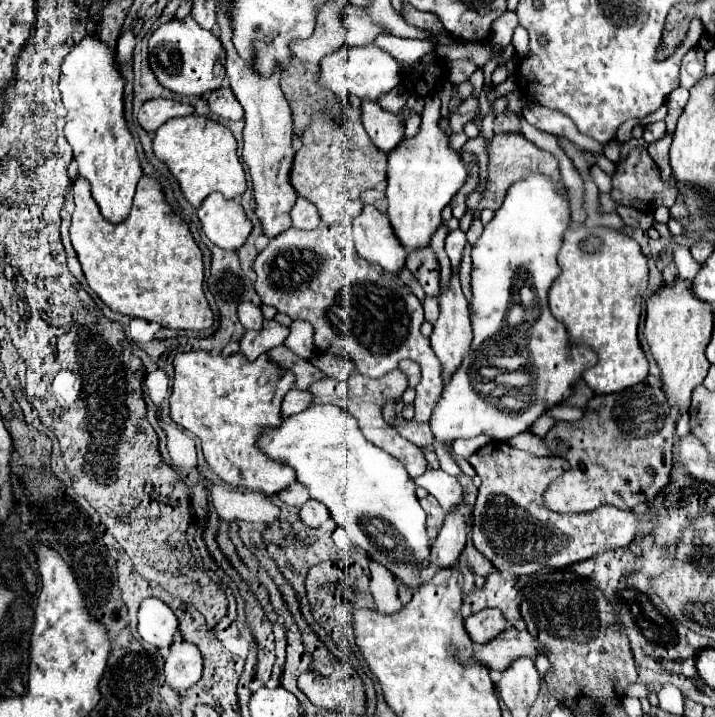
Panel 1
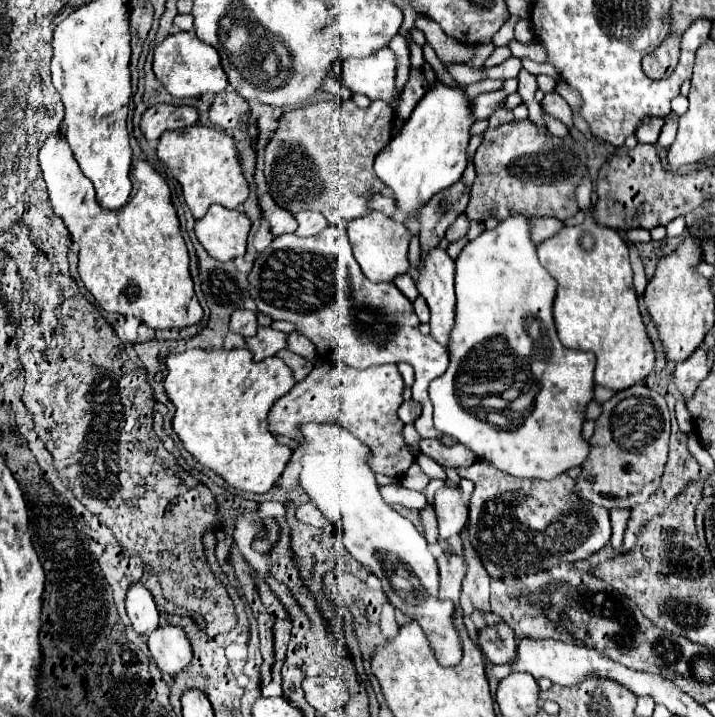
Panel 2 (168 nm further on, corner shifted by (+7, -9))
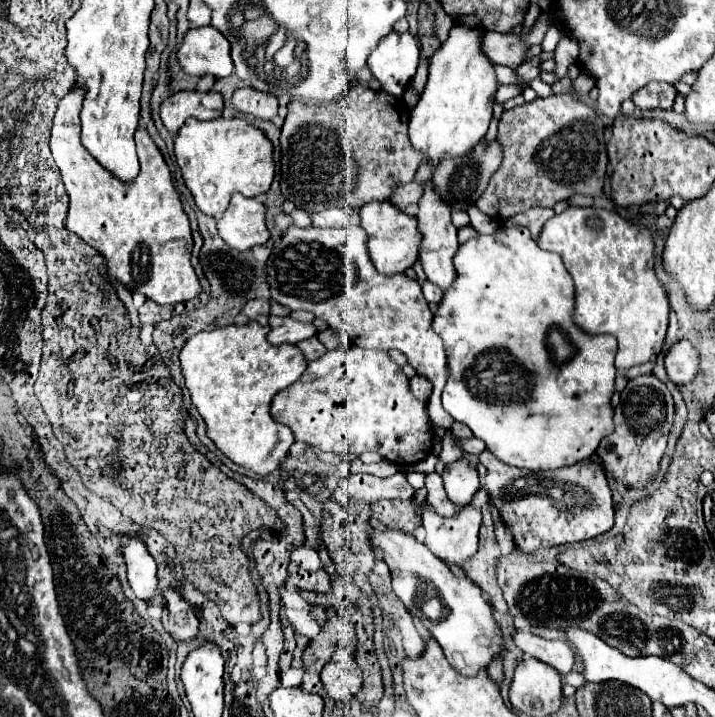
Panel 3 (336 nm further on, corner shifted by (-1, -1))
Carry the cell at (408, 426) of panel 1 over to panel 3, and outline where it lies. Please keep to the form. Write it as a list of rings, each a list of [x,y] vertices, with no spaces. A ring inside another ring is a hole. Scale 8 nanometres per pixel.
[[[471,437],[471,439],[463,439],[461,441],[461,447],[465,449],[465,453],[483,453],[487,447],[485,447],[485,443],[481,441],[481,439],[477,439],[477,437]]]

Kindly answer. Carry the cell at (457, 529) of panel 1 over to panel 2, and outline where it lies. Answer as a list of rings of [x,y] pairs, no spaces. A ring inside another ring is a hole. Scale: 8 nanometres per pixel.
[[[443,487],[435,493],[435,513],[439,521],[439,537],[441,541],[449,541],[451,535],[461,533],[467,523],[467,505],[461,497],[459,489]]]

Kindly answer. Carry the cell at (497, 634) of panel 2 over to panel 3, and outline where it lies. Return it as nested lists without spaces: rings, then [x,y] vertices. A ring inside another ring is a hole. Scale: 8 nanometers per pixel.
[[[517,631],[513,635],[513,639],[525,655],[535,657],[535,659],[555,667],[561,675],[565,675],[573,669],[573,651],[563,641],[549,641],[539,635],[523,633],[523,631]]]

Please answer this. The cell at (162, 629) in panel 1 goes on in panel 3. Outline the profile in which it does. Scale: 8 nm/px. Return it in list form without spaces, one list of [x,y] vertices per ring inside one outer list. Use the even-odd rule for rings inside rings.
[[[123,535],[121,555],[127,565],[127,579],[133,593],[139,599],[149,601],[157,589],[157,567],[147,545],[137,535]]]

